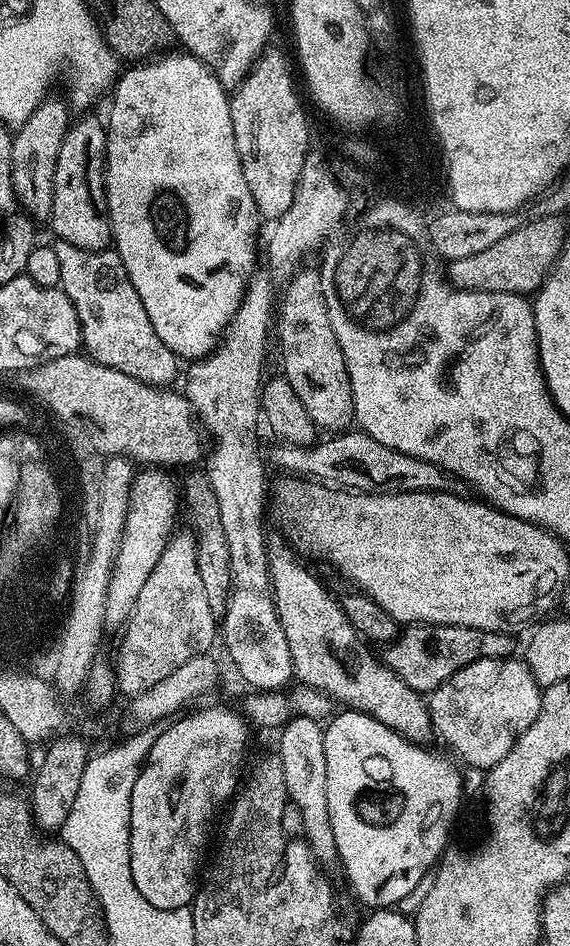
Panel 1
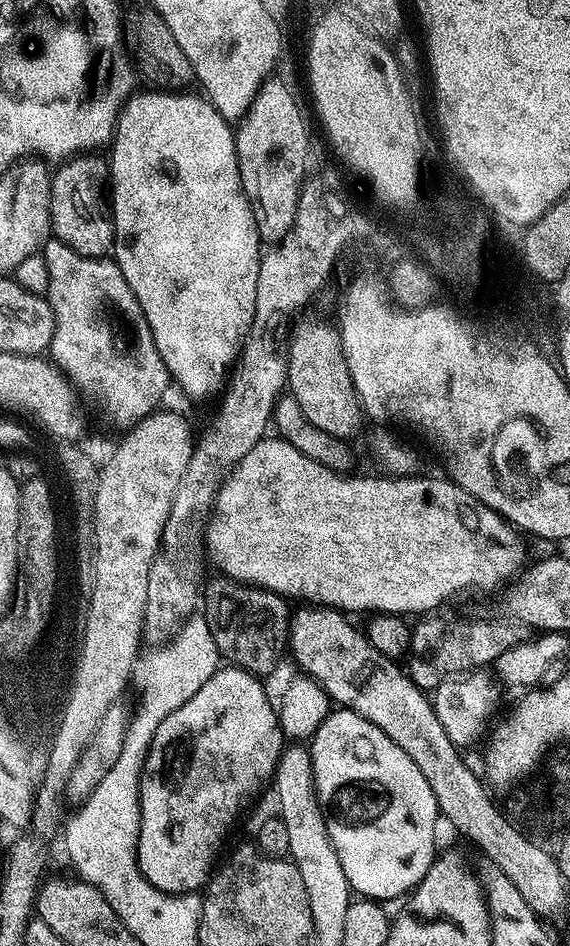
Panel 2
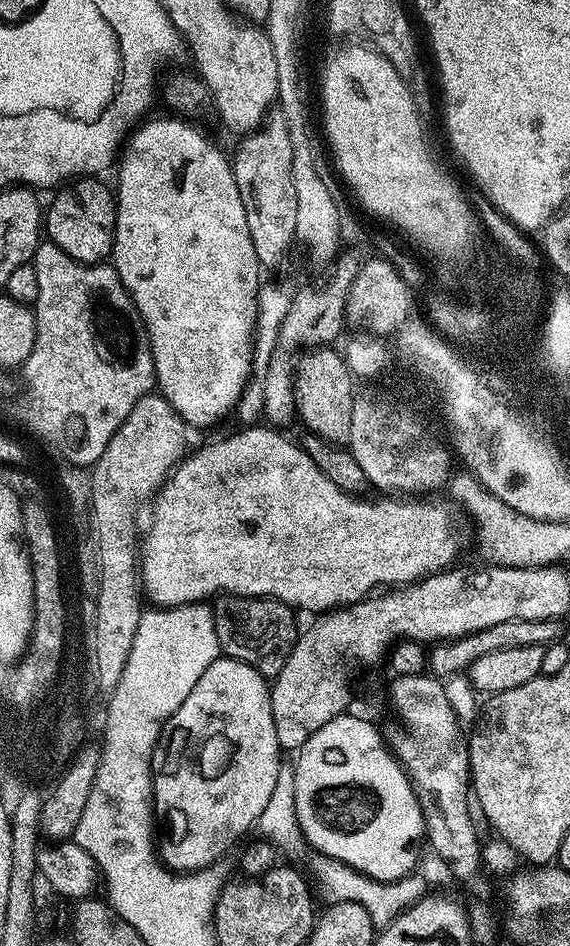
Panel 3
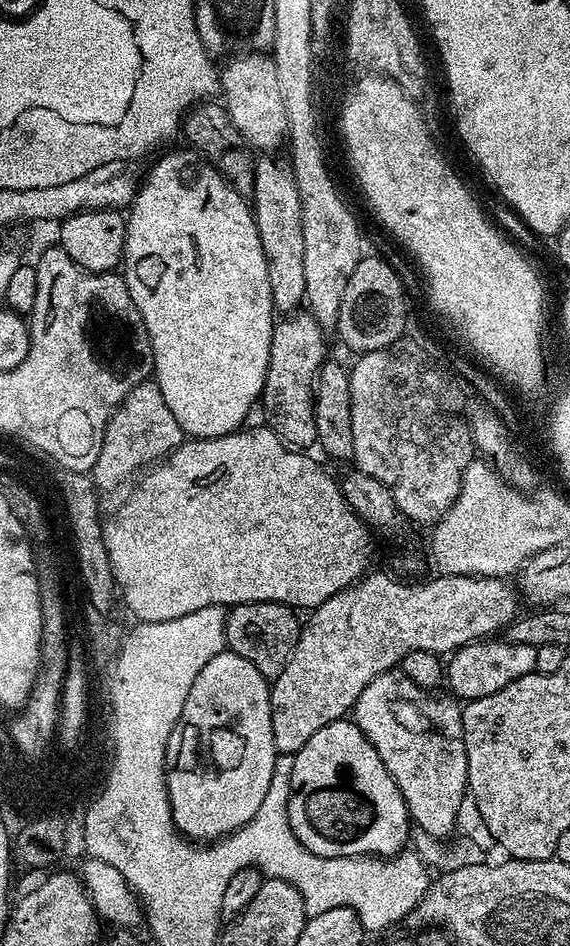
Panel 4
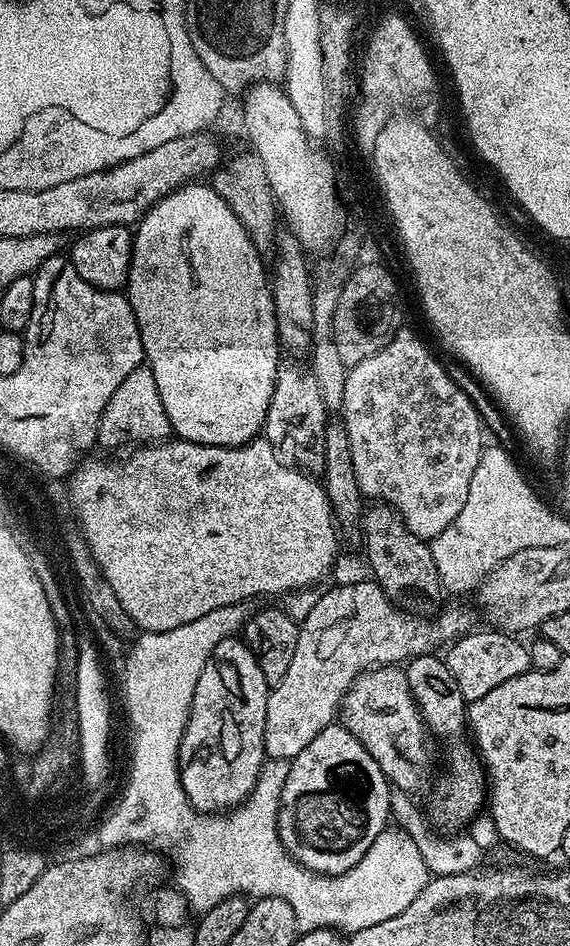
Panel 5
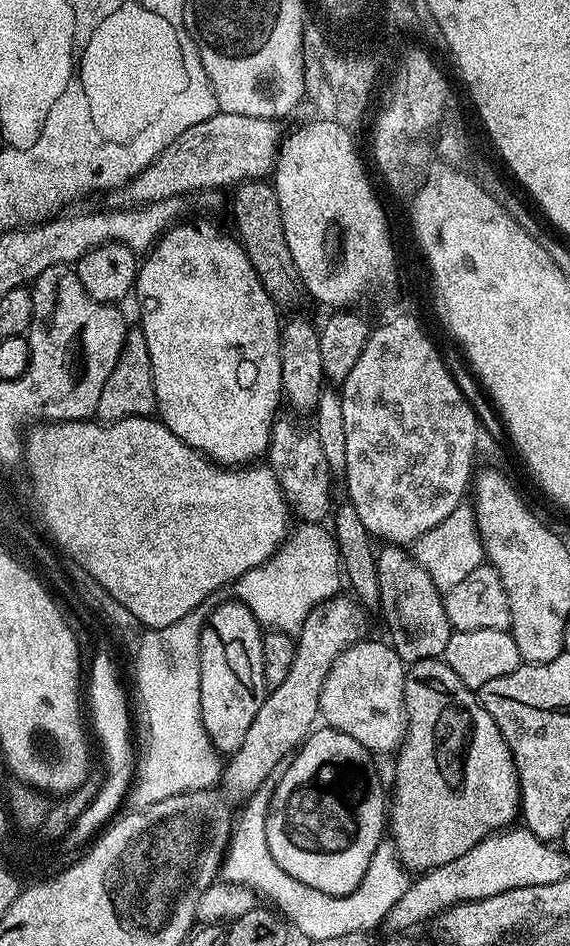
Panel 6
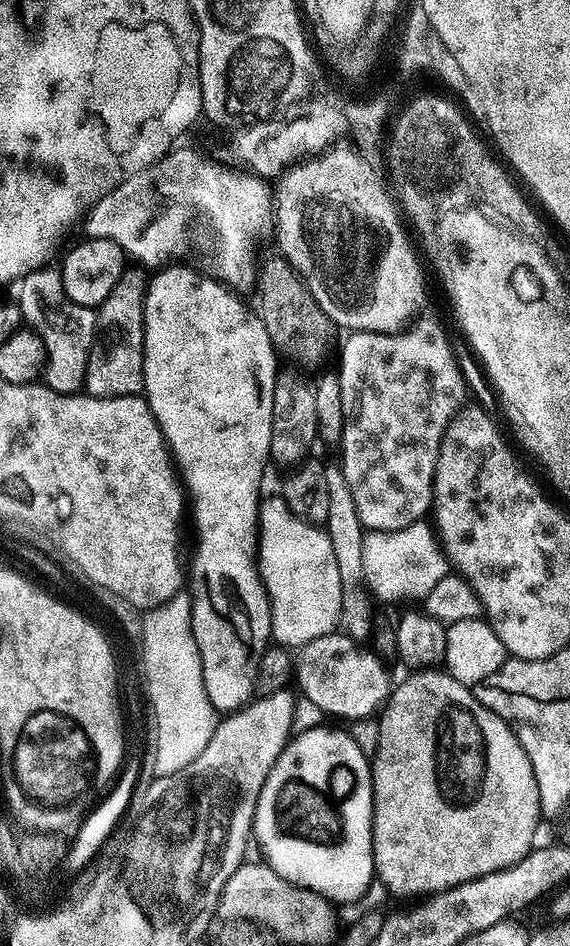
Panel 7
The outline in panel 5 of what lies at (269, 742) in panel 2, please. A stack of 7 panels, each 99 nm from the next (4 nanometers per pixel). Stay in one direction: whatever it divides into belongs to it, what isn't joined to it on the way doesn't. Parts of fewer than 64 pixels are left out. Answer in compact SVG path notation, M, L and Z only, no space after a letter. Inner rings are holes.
M225 638L212 651L212 659L202 670L180 743L180 781L188 802L200 814L220 814L244 803L252 795L264 766L264 719L270 685L264 680L254 654L243 639Z

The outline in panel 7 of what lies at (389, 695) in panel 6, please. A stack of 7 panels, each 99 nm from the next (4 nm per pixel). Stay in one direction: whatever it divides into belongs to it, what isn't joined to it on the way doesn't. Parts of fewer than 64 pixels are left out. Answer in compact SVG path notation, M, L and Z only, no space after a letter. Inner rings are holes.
M337 630L314 638L299 649L294 660L294 678L300 682L304 696L320 712L351 722L367 721L383 709L389 695L385 661L371 647L361 646Z

